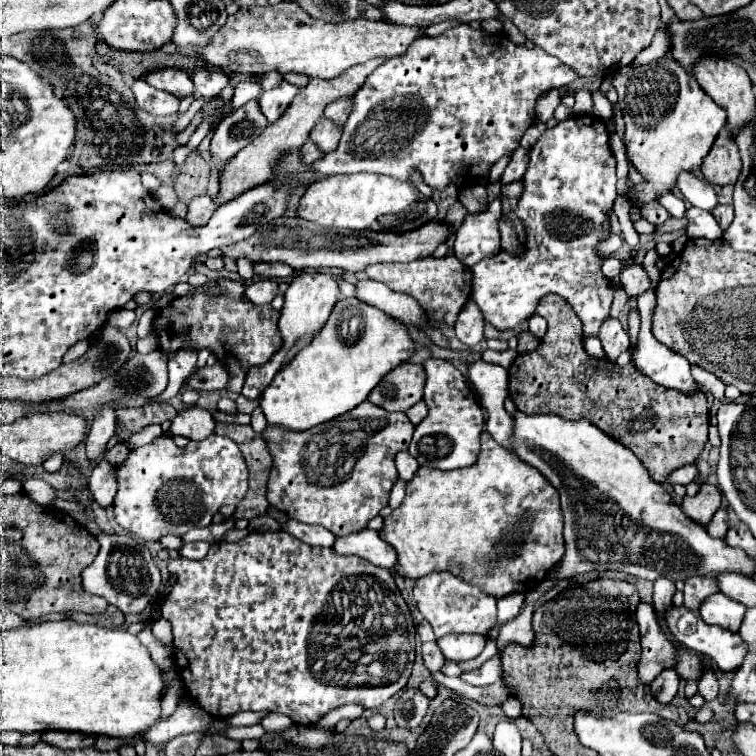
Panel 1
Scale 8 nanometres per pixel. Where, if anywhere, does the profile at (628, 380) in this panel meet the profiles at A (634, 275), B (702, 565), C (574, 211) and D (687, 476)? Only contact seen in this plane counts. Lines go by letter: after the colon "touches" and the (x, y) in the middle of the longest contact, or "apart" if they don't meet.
A: apart
B: touches (603, 432)
C: touches (568, 303)
D: touches (678, 468)

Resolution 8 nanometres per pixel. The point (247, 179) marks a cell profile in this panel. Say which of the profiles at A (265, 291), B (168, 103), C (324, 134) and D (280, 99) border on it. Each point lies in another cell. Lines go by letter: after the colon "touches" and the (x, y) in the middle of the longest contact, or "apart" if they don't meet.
A: apart
B: apart
C: touches (314, 125)
D: touches (286, 108)

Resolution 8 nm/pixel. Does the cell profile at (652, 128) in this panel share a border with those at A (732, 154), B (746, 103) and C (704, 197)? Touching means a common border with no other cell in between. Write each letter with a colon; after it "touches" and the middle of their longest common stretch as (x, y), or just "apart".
A: touches (712, 146)
B: touches (710, 96)
C: touches (679, 173)

